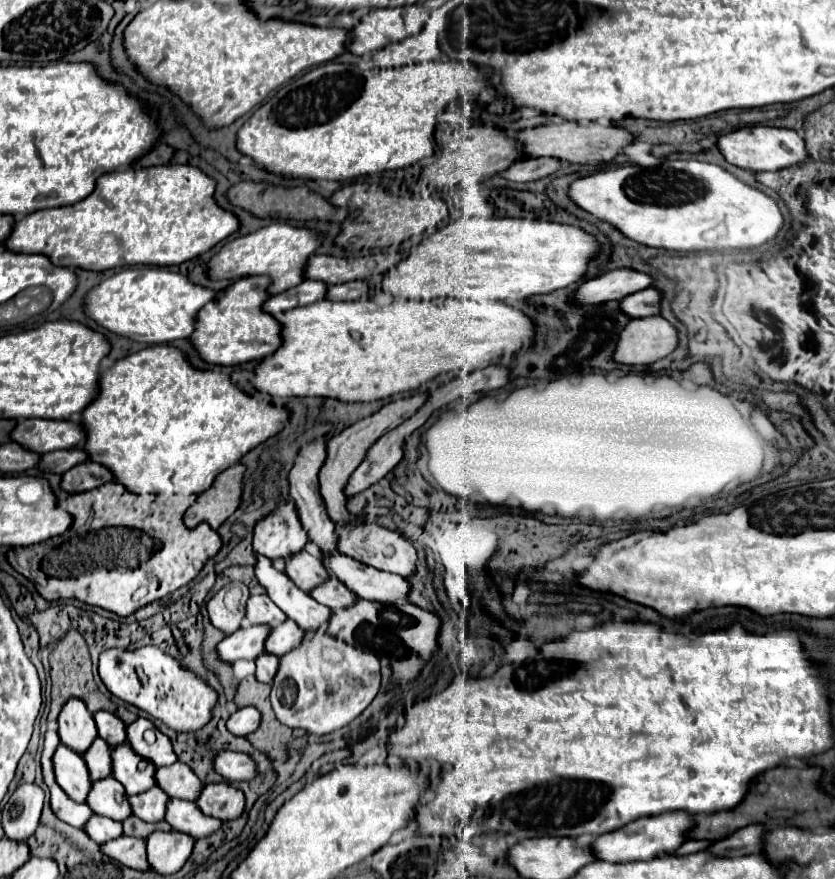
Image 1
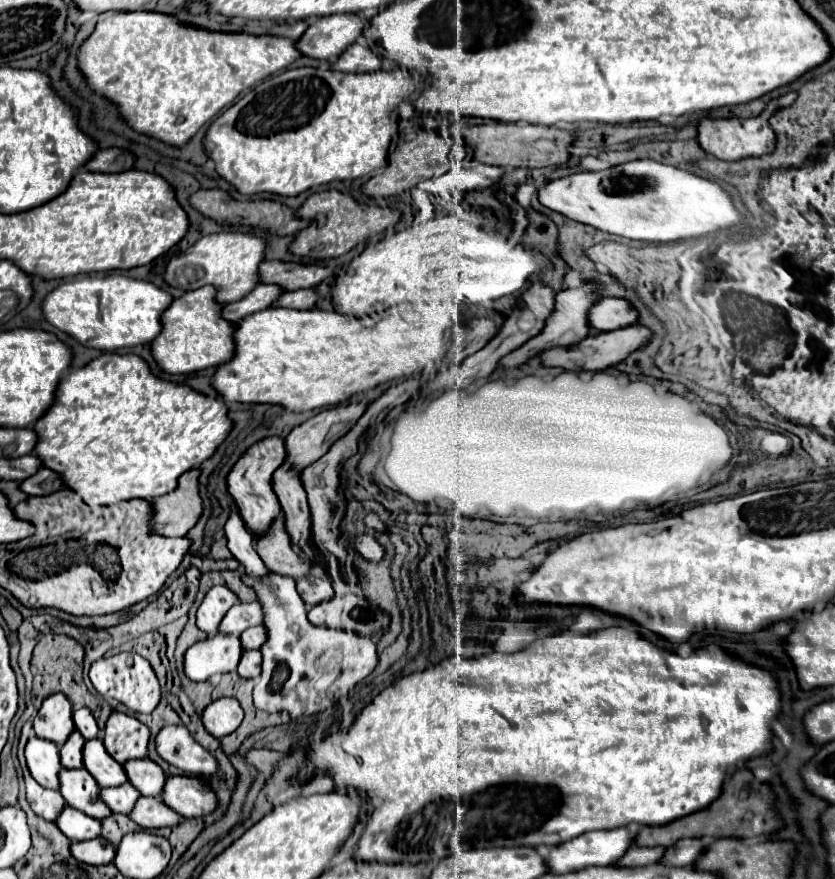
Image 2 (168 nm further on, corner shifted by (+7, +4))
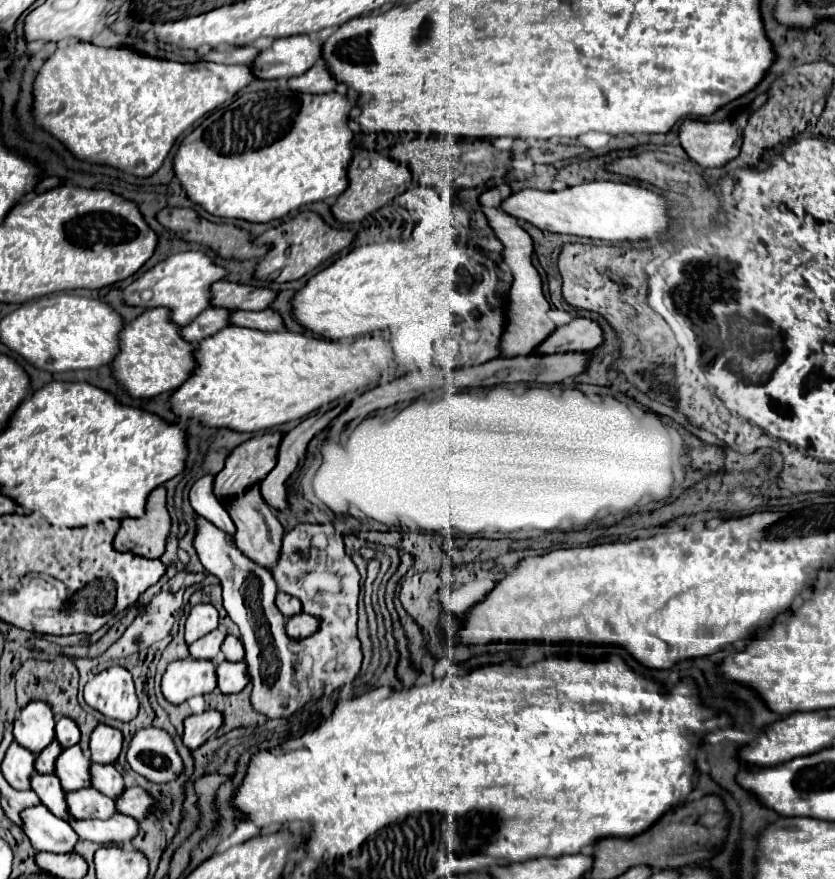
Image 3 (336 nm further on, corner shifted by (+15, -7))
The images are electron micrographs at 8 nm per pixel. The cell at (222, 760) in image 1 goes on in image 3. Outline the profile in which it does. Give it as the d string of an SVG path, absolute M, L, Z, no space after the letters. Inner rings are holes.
M142 728L134 734L126 760L134 772L150 782L166 784L182 774L182 758L166 730Z

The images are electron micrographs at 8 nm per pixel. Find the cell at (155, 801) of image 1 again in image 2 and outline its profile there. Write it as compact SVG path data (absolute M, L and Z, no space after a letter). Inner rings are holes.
M122 783L120 787L106 787L100 791L100 801L110 807L112 813L122 813L128 815L136 803L140 793L130 785Z

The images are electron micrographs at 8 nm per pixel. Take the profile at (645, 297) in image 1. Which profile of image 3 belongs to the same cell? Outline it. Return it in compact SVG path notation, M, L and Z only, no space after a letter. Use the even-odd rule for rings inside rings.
M574 318L570 324L556 328L538 348L542 352L590 352L604 342L604 332L590 318Z

